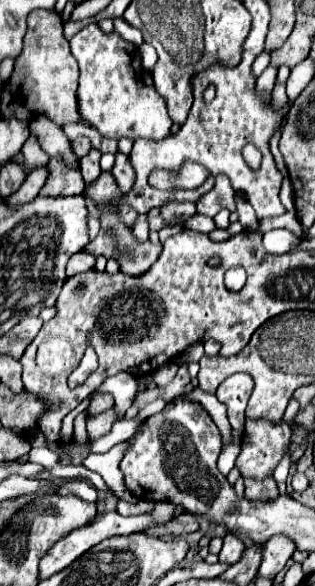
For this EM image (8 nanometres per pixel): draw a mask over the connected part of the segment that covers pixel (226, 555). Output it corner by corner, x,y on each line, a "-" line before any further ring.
227,533
225,539
223,539
223,549
219,553
219,561
225,561
225,563
237,563
241,559
245,551
245,543
241,539
237,539
235,535

